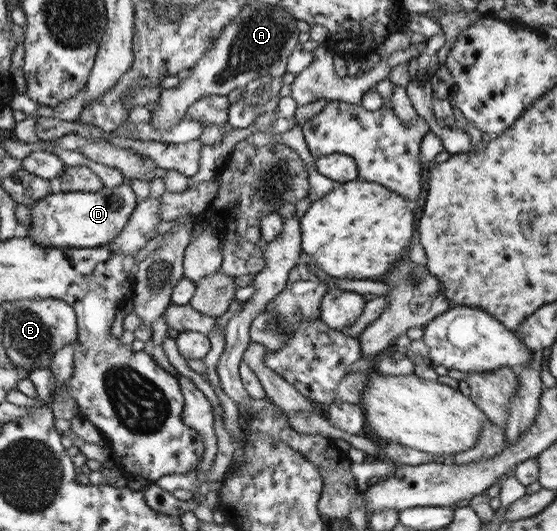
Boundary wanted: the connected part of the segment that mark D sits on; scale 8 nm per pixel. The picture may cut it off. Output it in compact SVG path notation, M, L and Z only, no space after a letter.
M124 177L123 182L114 188L103 187L95 193L77 191L51 192L30 208L31 228L29 228L29 232L22 232L21 228L21 234L25 234L31 241L35 241L37 245L48 246L49 249L97 248L109 244L120 234L133 208L136 206L135 194L133 194L133 190L127 186L127 182L131 179L135 179L135 177Z

